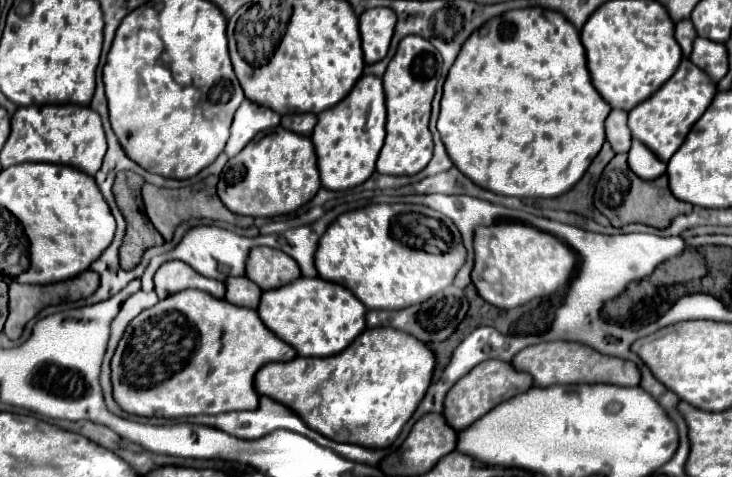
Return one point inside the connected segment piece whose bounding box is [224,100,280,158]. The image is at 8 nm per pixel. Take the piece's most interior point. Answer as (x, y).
(251, 119)

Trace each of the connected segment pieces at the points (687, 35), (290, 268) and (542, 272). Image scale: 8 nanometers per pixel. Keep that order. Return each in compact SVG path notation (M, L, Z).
M680 20L680 22L676 24L676 42L678 42L680 48L682 48L682 56L684 56L684 58L690 56L694 38L696 38L696 30L694 30L692 22L690 22L690 20Z
M256 246L250 250L246 262L246 276L262 290L270 290L296 280L300 276L300 268L296 260L284 254L282 250Z
M510 222L478 226L474 234L472 284L478 294L496 308L518 308L536 296L550 296L566 286L574 274L574 252L548 232Z

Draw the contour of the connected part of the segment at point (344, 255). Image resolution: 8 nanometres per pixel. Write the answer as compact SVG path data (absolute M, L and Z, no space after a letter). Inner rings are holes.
M372 204L340 214L320 238L314 260L320 278L346 286L368 310L400 310L420 304L450 286L466 262L466 248L452 220L436 210L418 204Z

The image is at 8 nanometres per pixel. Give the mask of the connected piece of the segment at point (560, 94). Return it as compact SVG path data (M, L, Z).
M522 8L522 10L510 10L506 14L500 14L492 20L488 20L484 26L480 26L462 46L456 62L452 64L442 92L440 102L440 118L438 118L438 132L442 136L442 142L448 150L448 156L452 158L454 166L468 176L474 184L496 192L504 196L516 196L516 198L554 198L564 192L568 192L588 170L596 154L600 152L606 136L604 136L604 120L610 114L610 106L602 100L602 96L596 92L596 88L590 82L590 74L586 68L586 54L584 46L580 42L580 34L574 30L574 26L554 10L544 8Z

